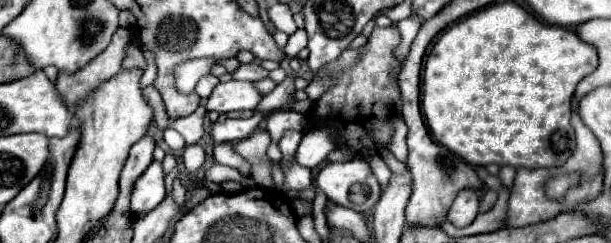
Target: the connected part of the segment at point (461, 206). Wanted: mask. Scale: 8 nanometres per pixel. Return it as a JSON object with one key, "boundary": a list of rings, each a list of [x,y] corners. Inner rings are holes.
{"boundary":[[[463,189],[457,199],[453,201],[447,219],[455,225],[455,227],[467,227],[473,223],[473,219],[479,213],[479,195],[473,189]]]}

